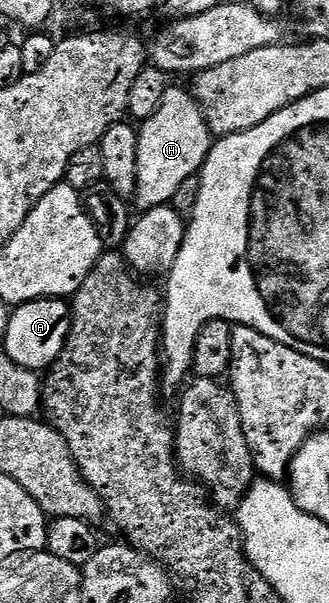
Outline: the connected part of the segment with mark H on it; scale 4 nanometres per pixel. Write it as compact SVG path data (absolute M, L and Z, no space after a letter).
M168 87L161 107L148 121L137 129L139 147L136 153L136 187L133 196L139 200L140 210L157 208L174 202L177 187L185 179L196 176L202 170L211 153L213 134L203 117L203 108L195 99L194 92Z

